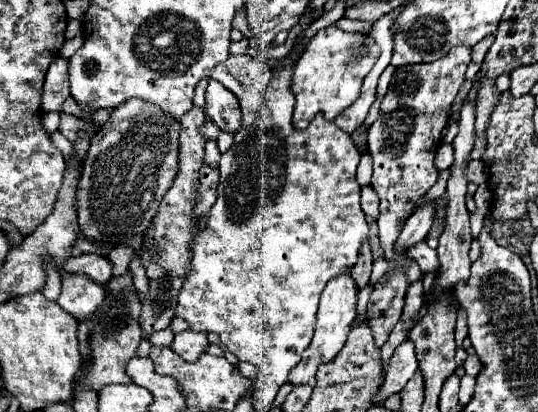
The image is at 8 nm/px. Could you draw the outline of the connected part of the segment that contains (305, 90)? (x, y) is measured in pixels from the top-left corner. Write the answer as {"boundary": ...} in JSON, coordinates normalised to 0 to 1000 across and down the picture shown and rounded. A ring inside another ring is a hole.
{"boundary":[[[608,63],[593,73],[563,136],[545,160],[541,223],[548,228],[548,272],[545,272],[545,311],[567,316],[586,277],[600,277],[604,291],[623,291],[641,262],[649,262],[667,223],[678,180],[693,165],[701,146],[701,107],[682,83],[649,83],[623,63]]]}

